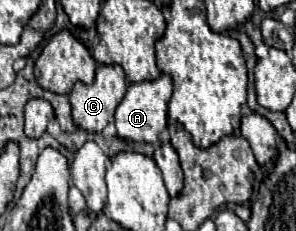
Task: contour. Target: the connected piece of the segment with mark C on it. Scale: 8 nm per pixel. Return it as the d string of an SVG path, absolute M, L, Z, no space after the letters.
M100 64L90 86L76 82L72 88L70 104L74 122L88 132L100 132L110 120L114 120L114 110L124 98L124 92L124 70L118 64Z

